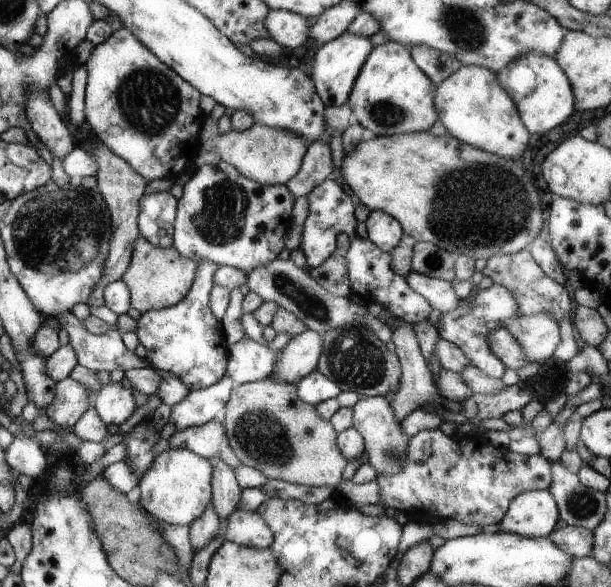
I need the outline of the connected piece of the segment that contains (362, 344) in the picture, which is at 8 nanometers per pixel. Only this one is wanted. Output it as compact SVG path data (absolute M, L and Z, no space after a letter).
M354 323L330 329L322 334L322 337L323 351L316 369L321 371L324 377L334 381L341 391L355 391L360 397L363 395L386 397L388 393L398 389L401 362L395 352L390 352L386 344L372 333L372 329Z

